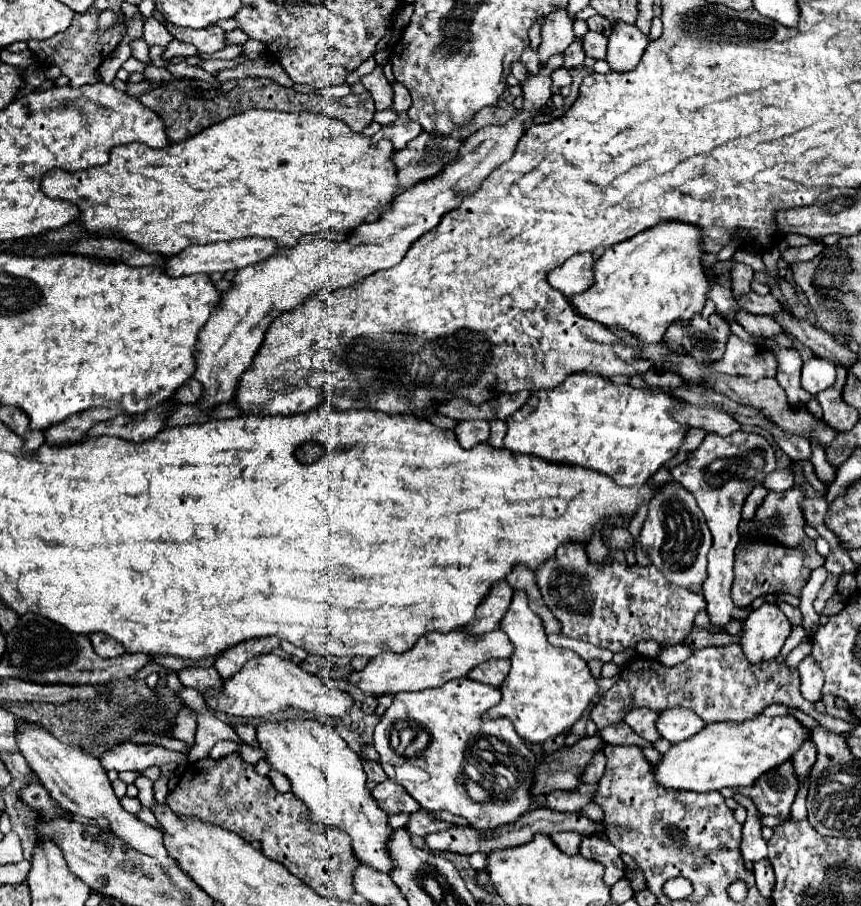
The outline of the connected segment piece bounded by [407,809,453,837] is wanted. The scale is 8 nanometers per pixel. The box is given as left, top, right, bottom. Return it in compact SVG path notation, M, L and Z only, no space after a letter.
M419 809L417 813L411 813L409 817L409 823L407 823L407 829L413 833L413 835L427 835L427 833L433 833L437 829L449 829L453 823L445 823L445 821L437 821L433 819L427 811Z

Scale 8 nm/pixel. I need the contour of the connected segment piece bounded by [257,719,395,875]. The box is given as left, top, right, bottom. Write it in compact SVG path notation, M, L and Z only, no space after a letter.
M311 719L261 723L257 739L261 749L267 751L271 767L291 779L293 793L307 805L311 823L341 827L353 839L355 857L389 875L393 871L389 841L395 829L389 825L389 815L379 809L379 803L371 799L371 791L365 787L363 759L331 727Z

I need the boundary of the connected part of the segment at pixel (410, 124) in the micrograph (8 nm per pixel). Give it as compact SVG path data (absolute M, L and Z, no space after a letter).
M397 119L391 125L382 126L381 131L371 137L371 141L373 141L373 144L376 144L381 139L389 139L395 149L403 149L421 131L423 131L423 127L419 127L419 123L415 123L415 121L411 121L411 119Z

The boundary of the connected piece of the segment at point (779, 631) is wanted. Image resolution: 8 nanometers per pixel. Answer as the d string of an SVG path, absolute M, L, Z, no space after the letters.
M763 603L753 609L743 623L741 647L751 663L771 661L779 655L785 639L791 633L791 623L775 603Z

